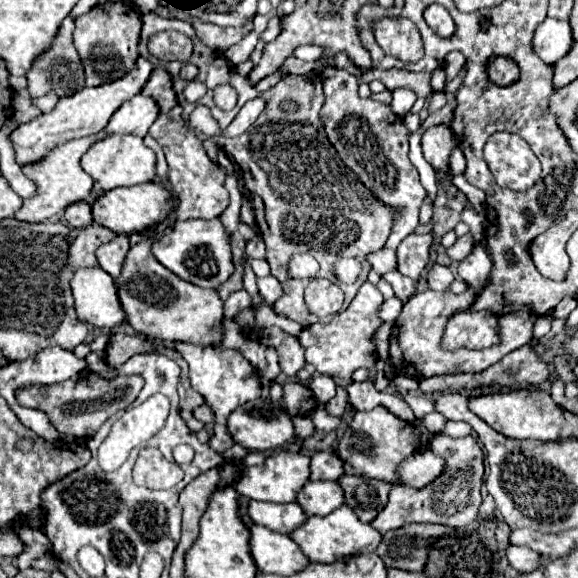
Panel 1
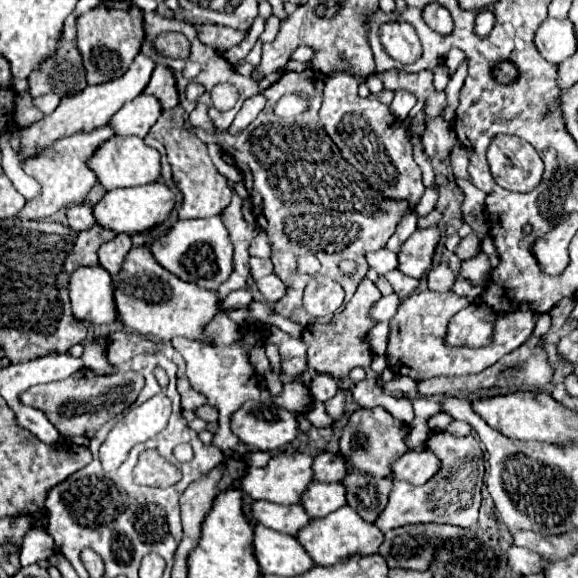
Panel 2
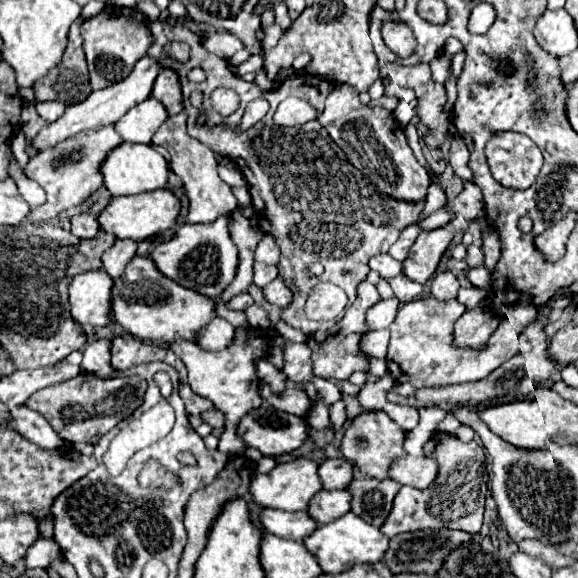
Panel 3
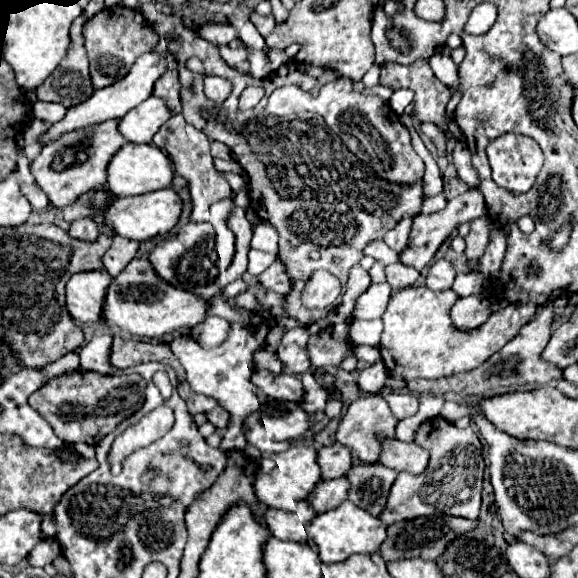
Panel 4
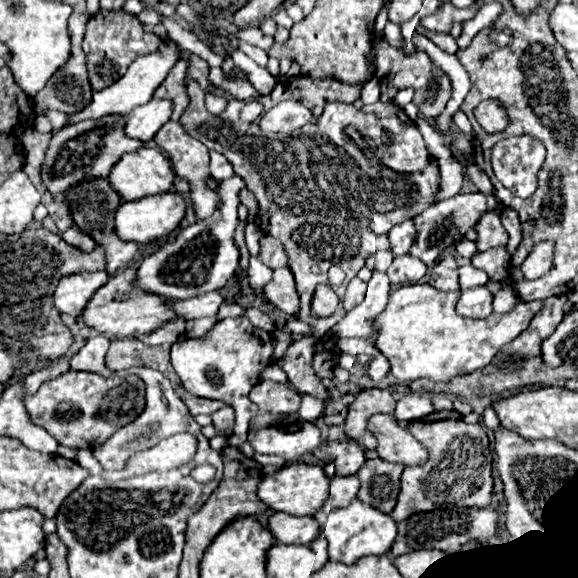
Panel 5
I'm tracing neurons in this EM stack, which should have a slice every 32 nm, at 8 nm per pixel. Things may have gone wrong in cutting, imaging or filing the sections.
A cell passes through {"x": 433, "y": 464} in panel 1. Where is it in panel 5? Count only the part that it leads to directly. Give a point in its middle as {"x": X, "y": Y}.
{"x": 396, "y": 445}

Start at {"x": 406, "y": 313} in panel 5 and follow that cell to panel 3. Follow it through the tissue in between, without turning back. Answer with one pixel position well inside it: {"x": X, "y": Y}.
{"x": 422, "y": 352}

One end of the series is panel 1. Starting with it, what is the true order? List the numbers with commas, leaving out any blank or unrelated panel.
1, 2, 3, 4, 5

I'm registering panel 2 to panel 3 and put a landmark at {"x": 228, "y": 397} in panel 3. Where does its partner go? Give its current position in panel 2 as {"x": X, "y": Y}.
{"x": 225, "y": 391}

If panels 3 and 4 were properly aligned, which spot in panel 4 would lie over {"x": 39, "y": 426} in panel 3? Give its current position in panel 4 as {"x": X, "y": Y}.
{"x": 38, "y": 426}

